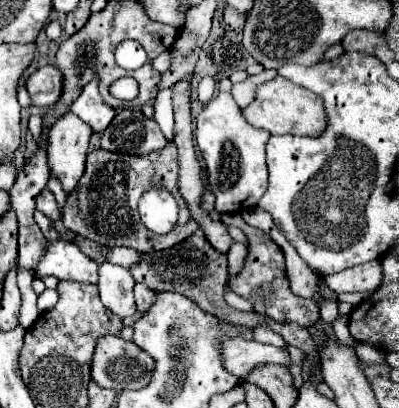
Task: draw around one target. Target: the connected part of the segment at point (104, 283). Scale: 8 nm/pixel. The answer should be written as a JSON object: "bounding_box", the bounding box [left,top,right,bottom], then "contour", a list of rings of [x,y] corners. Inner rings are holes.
{"bounding_box":[97,262,137,318],"contour":[[[105,262],[105,266],[99,266],[97,286],[101,292],[101,302],[107,310],[117,314],[119,318],[129,318],[137,314],[133,298],[135,280],[127,268]]]}

